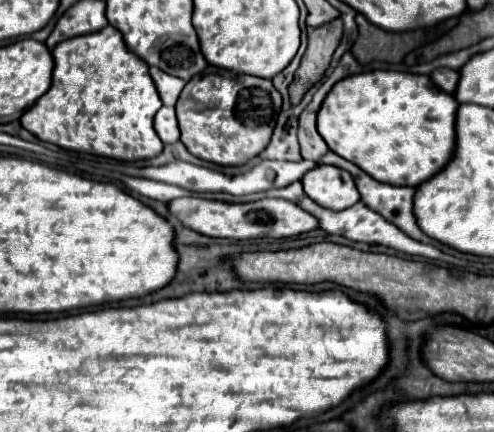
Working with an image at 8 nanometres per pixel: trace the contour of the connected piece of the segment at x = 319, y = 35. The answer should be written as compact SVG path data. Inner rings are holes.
M337 18L325 26L319 28L309 28L309 46L307 52L301 60L301 66L289 86L289 94L293 104L301 102L301 98L305 96L305 92L317 84L325 70L329 68L331 56L337 50L339 42L341 42L341 34L343 34L343 22Z

